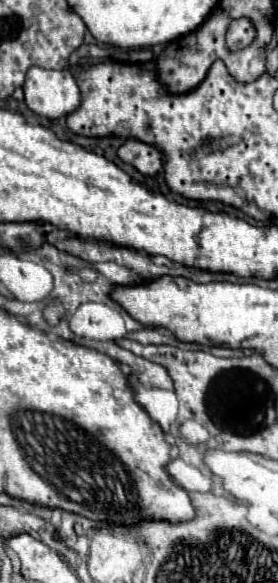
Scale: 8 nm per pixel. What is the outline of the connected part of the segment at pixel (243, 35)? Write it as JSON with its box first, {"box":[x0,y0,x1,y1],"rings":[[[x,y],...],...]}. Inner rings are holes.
{"box":[227,18,255,50],"rings":[[[247,18],[237,19],[229,26],[227,46],[231,50],[241,50],[241,48],[249,46],[253,40],[255,40],[255,28],[251,26],[251,22]]]}

